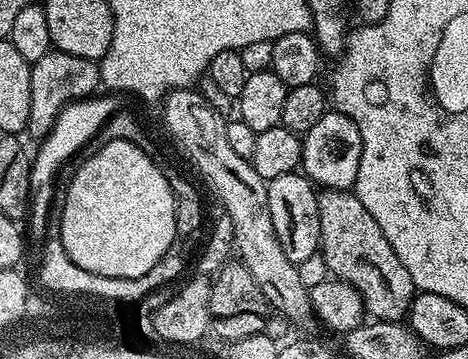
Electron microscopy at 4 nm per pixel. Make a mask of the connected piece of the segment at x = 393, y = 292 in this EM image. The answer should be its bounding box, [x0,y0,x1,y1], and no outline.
[318,191,418,321]

